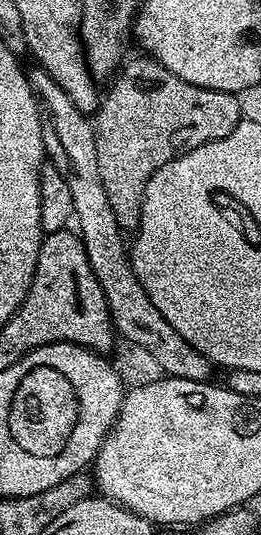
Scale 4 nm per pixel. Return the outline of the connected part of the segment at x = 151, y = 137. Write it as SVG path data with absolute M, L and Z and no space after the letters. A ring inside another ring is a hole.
M130 58L108 84L109 92L106 95L104 92L93 123L99 177L107 192L107 201L123 229L136 228L141 220L147 181L151 181L159 168L199 145L227 137L243 118L241 103L237 100L240 98L234 92L191 85L154 59L140 58Z

